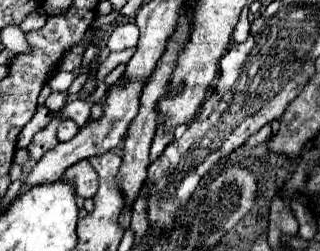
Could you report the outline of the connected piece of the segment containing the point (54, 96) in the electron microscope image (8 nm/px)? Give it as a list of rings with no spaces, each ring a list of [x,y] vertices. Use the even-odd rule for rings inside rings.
[[[52,92],[46,98],[46,108],[50,108],[52,112],[58,112],[64,104],[66,104],[66,94],[62,94],[62,92]]]

